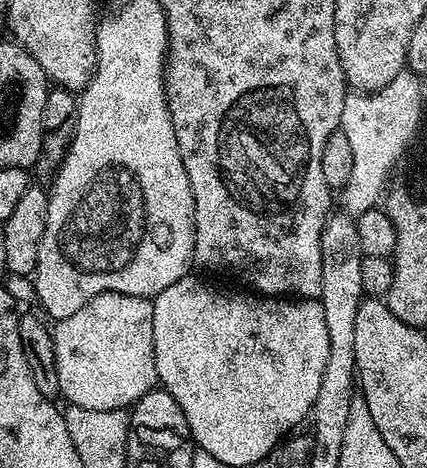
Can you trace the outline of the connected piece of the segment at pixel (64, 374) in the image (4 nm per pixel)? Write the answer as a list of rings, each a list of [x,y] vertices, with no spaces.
[[[103,292],[86,302],[82,310],[70,314],[70,318],[55,321],[51,334],[60,396],[69,405],[86,410],[127,409],[153,391],[158,377],[154,358],[154,310],[149,297]]]

